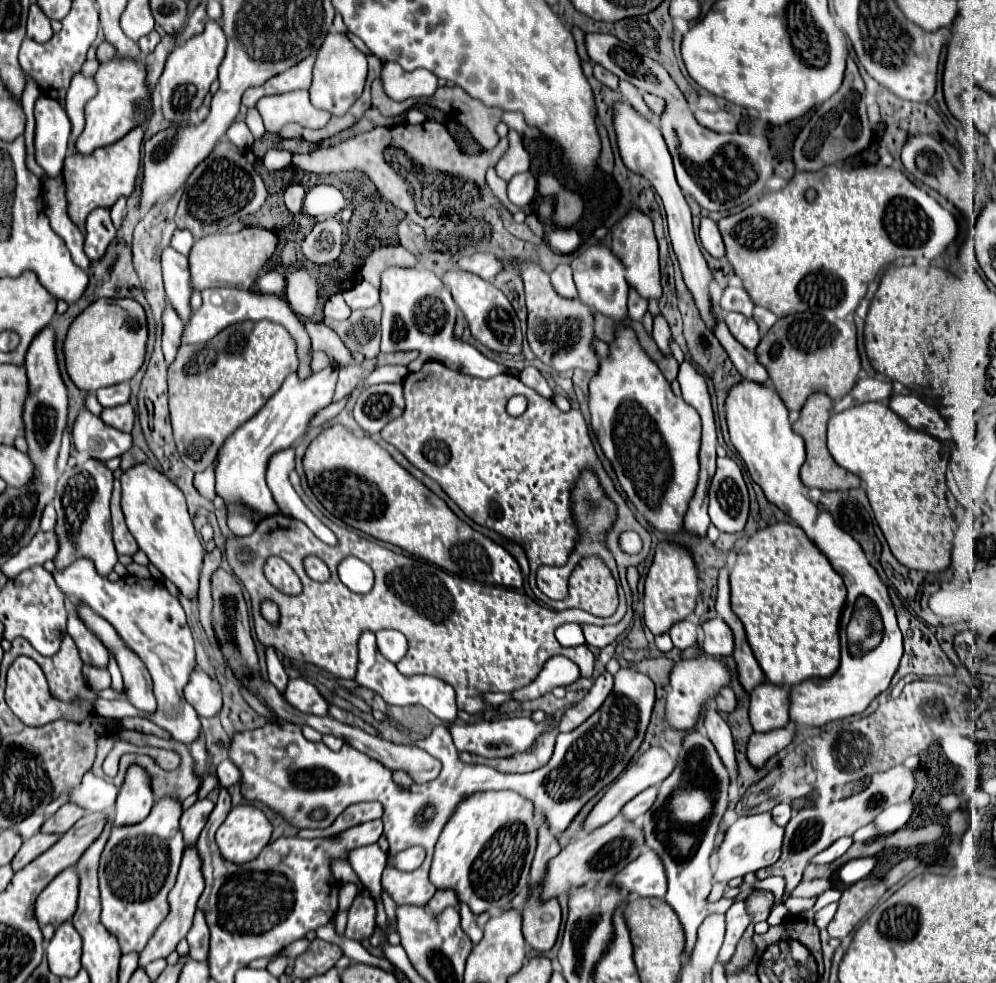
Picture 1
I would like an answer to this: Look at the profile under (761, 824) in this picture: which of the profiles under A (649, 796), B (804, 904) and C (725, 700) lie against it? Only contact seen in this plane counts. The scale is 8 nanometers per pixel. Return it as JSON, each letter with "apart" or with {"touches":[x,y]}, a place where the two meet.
{"A":"apart","B":"apart","C":"apart"}

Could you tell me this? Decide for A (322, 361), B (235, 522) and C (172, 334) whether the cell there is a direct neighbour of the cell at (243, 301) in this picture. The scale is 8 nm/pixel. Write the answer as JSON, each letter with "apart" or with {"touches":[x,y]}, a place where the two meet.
{"A":{"touches":[310,365]},"B":{"touches":[305,377]},"C":{"touches":[181,333]}}

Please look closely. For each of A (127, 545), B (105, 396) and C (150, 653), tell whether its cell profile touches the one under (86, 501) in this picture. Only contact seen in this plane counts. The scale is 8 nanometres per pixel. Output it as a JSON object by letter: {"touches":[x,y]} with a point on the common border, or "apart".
{"A":{"touches":[111,518]},"B":"apart","C":{"touches":[85,558]}}

